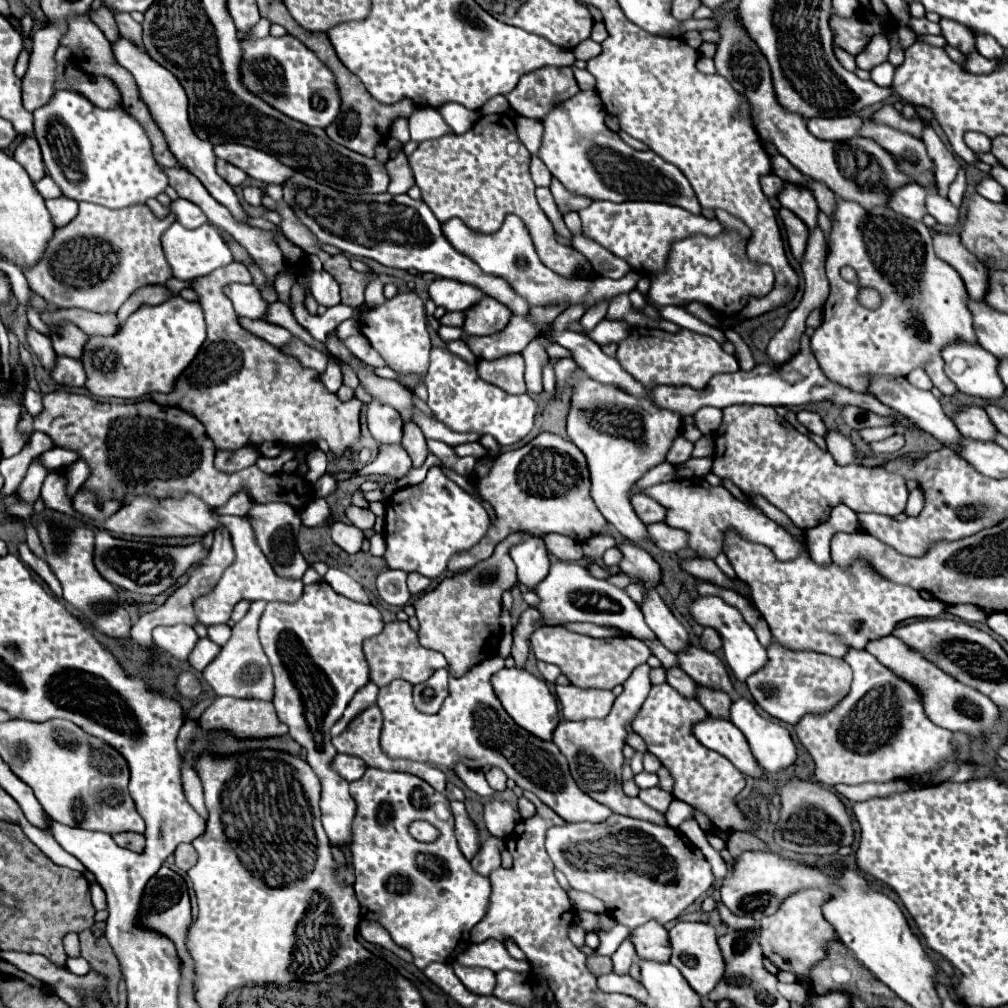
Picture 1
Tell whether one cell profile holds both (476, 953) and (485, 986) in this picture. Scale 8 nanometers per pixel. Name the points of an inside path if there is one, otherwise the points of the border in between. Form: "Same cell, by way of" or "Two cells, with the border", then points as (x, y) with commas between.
Two cells, with the border (455, 960), (456, 962), (458, 962), (458, 964), (465, 965), (468, 968), (488, 968), (489, 970), (492, 970), (494, 973), (496, 973)

